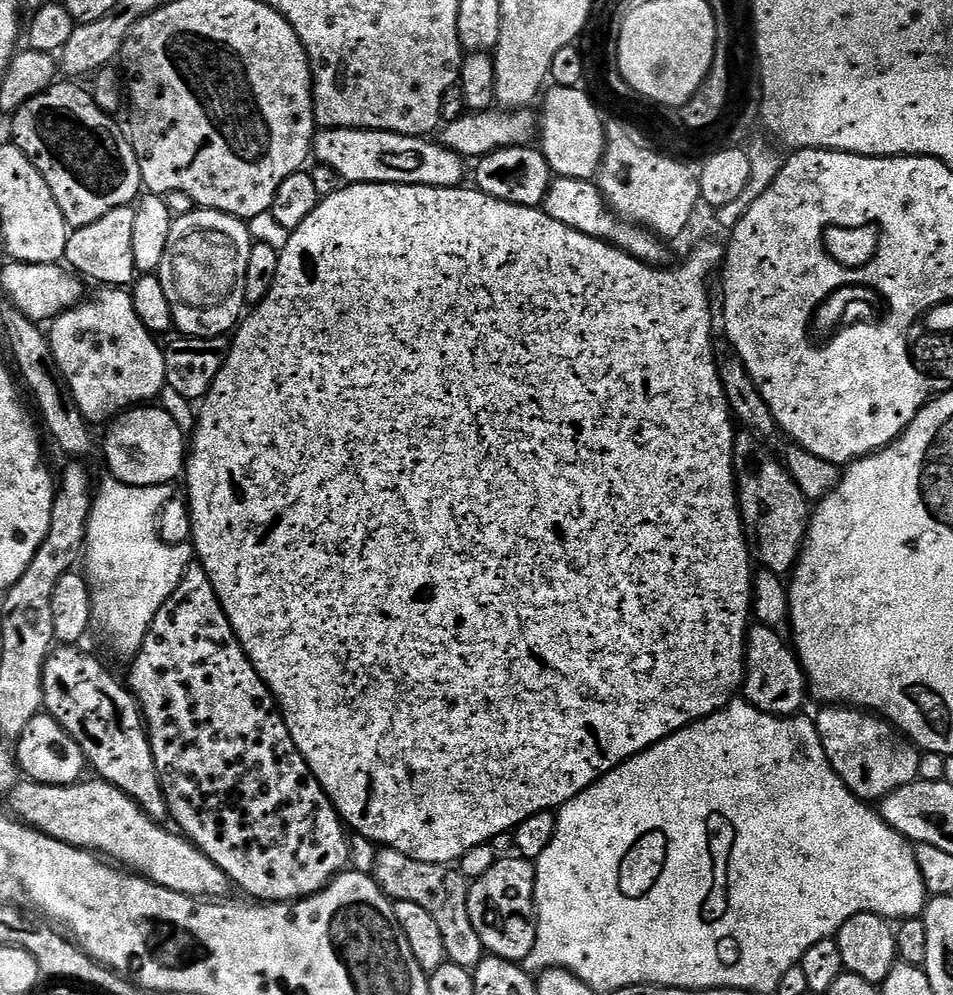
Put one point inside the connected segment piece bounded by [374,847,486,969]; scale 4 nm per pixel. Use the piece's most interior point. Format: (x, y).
(443, 889)

